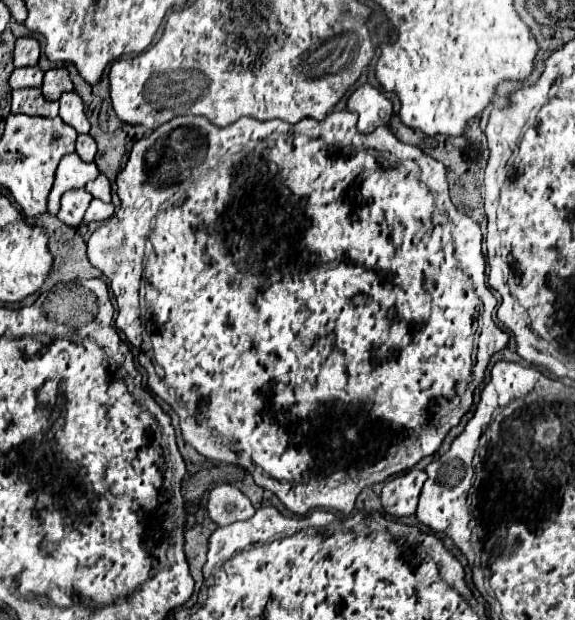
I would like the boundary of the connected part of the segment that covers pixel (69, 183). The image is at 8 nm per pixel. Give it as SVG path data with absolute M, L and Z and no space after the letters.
M71 153L65 155L57 167L57 175L55 175L55 183L47 201L47 211L51 215L57 215L59 211L59 199L65 191L75 189L75 187L85 187L89 181L93 181L99 175L99 169L95 163L87 163L83 159L79 159L79 155Z

